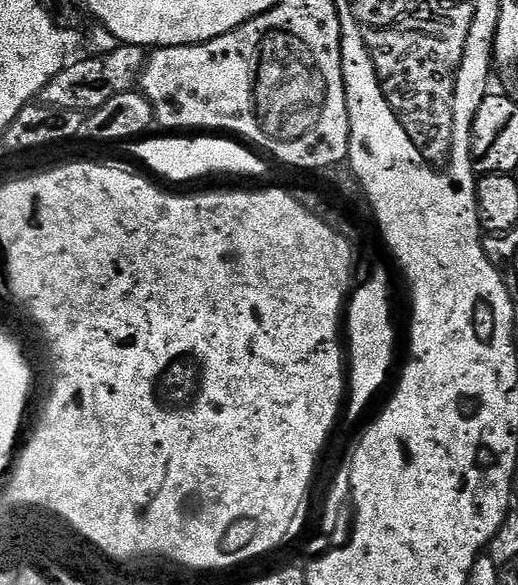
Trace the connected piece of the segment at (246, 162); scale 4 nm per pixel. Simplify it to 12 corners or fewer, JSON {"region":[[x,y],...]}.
{"region":[[221,134],[138,139],[154,177],[261,176],[262,157]]}

